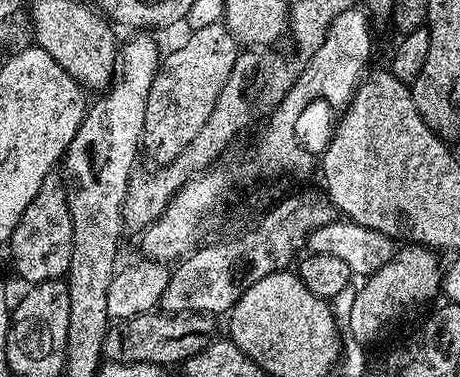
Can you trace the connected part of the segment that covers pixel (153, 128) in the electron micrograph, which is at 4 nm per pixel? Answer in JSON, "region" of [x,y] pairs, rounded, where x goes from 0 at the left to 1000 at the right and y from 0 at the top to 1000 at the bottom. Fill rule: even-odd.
{"region":[[[489,61],[452,64],[409,90],[409,101],[363,149],[350,156],[339,202],[333,204],[324,236],[320,284],[315,289],[315,329],[309,350],[307,385],[311,401],[335,427],[337,438],[361,438],[383,419],[426,366],[437,340],[450,326],[452,310],[467,286],[478,244],[491,225],[496,202],[509,188],[509,175],[522,151],[522,122],[500,93]]]}

